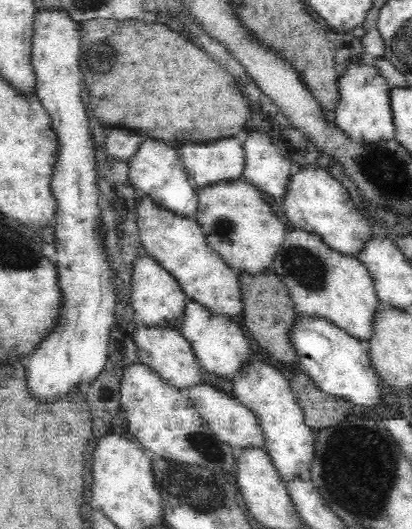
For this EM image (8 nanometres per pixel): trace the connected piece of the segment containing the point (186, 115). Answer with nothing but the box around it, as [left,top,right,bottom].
[79,18,248,146]

